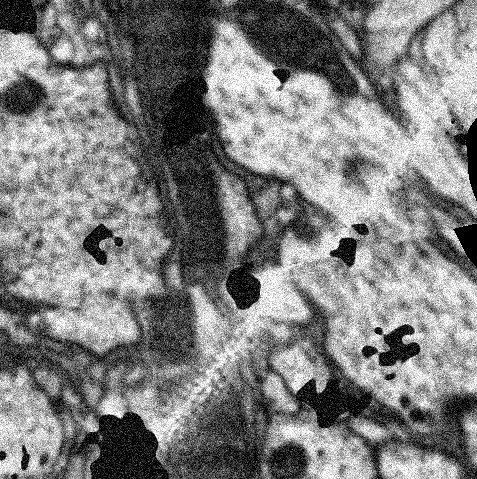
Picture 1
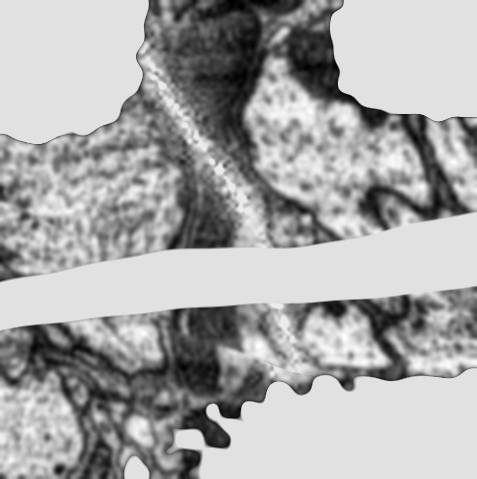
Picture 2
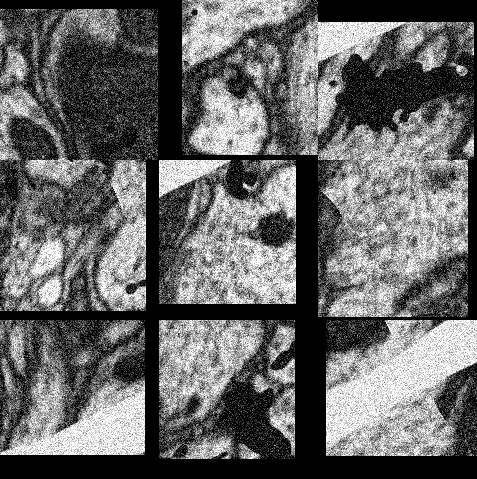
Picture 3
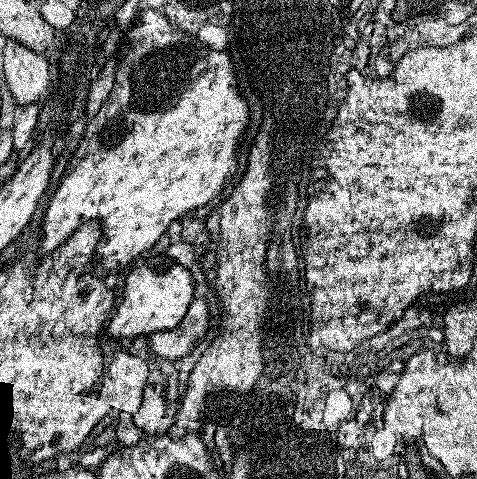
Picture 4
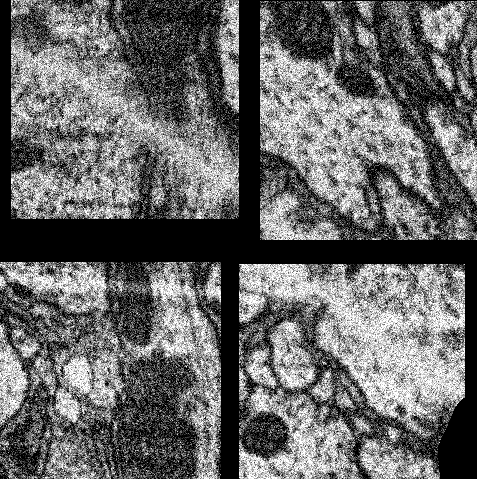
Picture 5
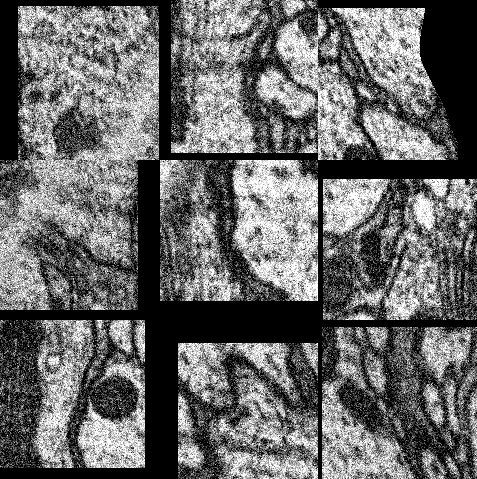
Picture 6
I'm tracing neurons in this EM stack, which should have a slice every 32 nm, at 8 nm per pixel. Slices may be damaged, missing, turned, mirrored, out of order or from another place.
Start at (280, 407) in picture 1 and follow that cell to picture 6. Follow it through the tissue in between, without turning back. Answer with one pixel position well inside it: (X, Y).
(120, 329)

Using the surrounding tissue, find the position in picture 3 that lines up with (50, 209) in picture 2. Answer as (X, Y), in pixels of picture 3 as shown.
(451, 162)

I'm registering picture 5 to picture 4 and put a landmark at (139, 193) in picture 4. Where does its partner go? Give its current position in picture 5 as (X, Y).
(325, 134)

